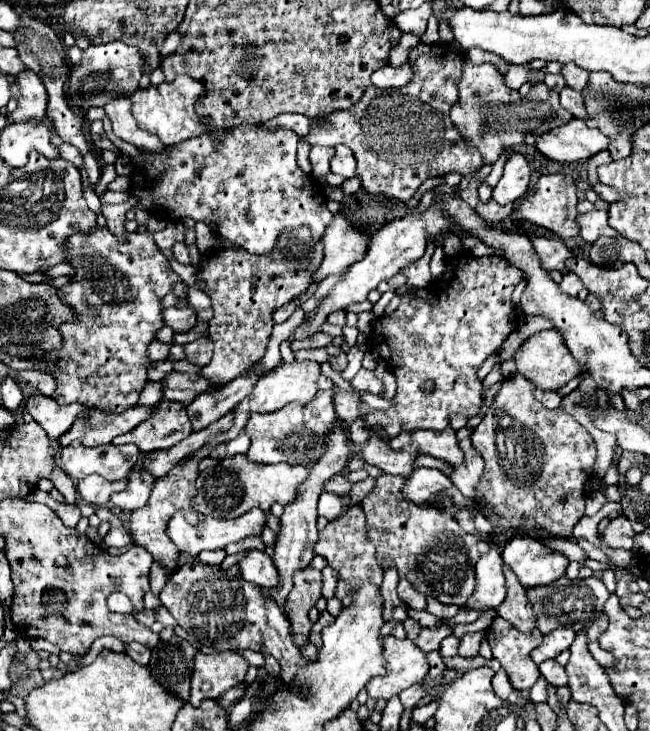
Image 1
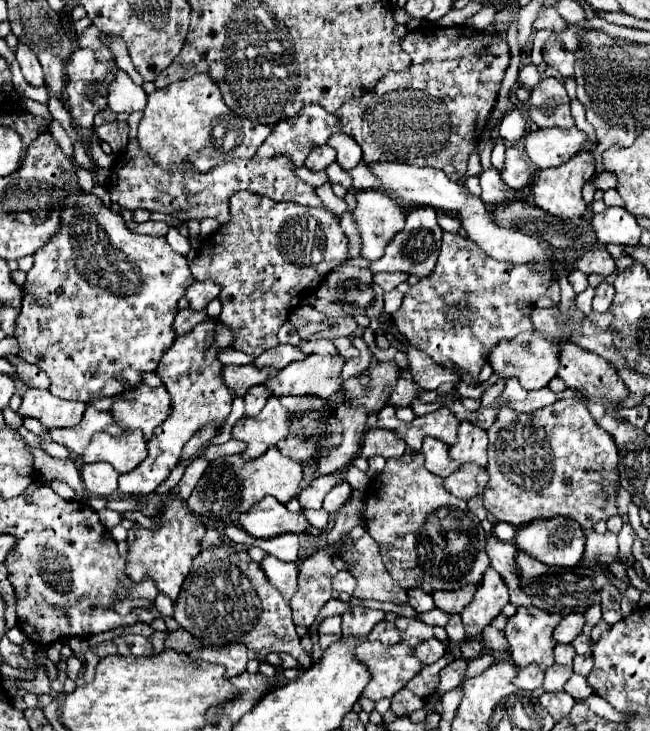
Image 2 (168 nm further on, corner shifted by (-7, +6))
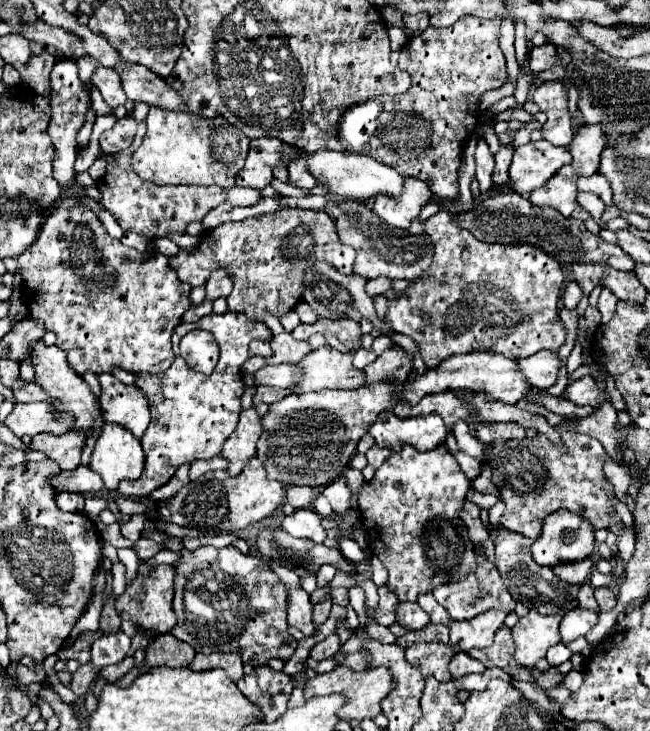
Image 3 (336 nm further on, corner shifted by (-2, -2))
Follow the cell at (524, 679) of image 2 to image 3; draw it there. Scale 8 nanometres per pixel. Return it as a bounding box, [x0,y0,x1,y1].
[535,668,563,692]

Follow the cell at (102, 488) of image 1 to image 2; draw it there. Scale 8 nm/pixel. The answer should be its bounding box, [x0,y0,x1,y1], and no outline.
[80,462,118,498]

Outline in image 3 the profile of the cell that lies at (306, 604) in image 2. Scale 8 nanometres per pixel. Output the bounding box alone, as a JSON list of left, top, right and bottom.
[313,594,331,626]

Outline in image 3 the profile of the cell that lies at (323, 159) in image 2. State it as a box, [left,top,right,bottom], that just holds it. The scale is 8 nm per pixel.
[289,160,315,188]

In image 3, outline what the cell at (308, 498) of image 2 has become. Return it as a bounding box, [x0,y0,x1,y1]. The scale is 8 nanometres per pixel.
[285,486,317,510]

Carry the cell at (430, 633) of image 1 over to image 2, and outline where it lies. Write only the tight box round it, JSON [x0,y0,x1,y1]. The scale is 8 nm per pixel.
[394,616,434,646]

